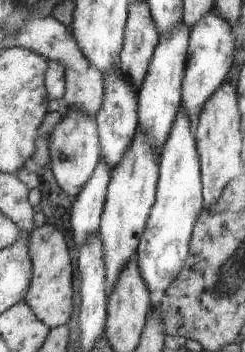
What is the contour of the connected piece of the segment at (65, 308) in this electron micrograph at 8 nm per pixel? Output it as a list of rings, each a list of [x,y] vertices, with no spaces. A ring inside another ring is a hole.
[[[42,222],[39,228],[29,233],[31,256],[35,256],[35,284],[31,296],[24,300],[40,321],[51,328],[67,325],[73,316],[73,266],[65,244],[65,237],[55,225]]]

